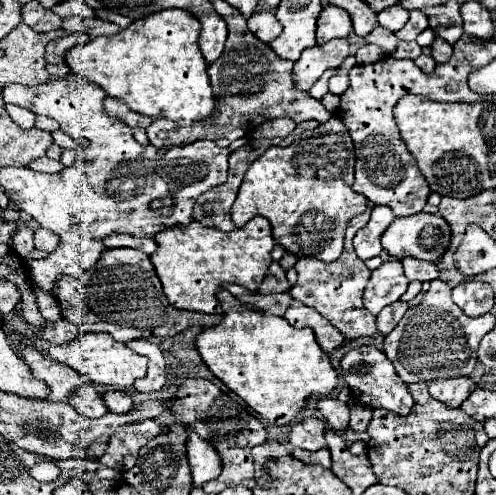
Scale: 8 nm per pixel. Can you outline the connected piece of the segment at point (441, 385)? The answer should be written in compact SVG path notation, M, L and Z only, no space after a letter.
M468 376L462 378L450 378L450 380L442 380L442 382L434 382L428 386L430 396L434 400L440 400L448 406L460 406L464 402L464 398L468 398L468 394L476 388L476 382Z

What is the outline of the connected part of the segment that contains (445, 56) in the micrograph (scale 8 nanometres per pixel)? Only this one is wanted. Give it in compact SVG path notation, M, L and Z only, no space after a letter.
M436 38L430 48L432 48L432 58L434 58L438 64L440 64L440 62L448 62L450 56L452 56L452 46L450 46L448 42L444 42L442 38Z

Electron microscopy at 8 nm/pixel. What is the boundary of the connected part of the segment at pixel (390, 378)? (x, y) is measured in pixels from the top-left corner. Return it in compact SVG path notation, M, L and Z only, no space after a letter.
M358 346L342 358L340 366L342 366L342 376L344 376L352 396L360 404L370 406L370 408L386 408L400 416L406 416L412 410L414 398L408 392L408 384L402 378L398 378L398 372L394 370L392 362L386 358L386 354L382 350L378 350L374 346Z

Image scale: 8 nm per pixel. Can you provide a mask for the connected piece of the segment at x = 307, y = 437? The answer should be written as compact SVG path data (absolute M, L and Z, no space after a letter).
M304 418L302 422L294 424L290 432L290 444L294 448L304 448L304 450L320 450L326 446L326 424L318 418Z

